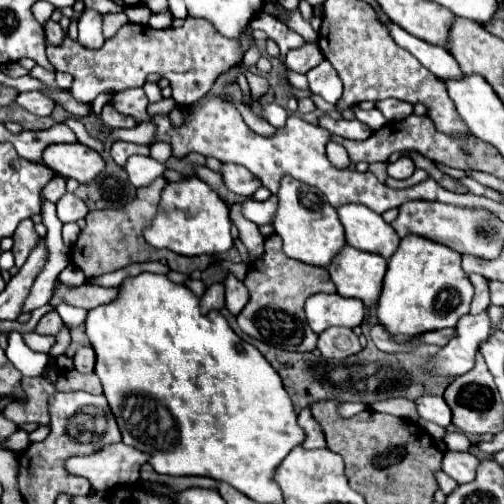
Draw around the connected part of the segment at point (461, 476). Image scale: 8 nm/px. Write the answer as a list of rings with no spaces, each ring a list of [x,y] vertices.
[[[449,450],[443,456],[443,472],[449,474],[459,484],[467,484],[467,482],[475,480],[477,466],[479,466],[479,460],[469,452],[451,452]]]

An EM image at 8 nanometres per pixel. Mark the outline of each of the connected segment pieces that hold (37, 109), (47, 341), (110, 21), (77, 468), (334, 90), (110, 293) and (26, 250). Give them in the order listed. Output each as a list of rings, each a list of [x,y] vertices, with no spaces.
[[[23,92],[17,96],[17,104],[21,104],[25,110],[37,116],[49,116],[55,108],[55,102],[43,92]]]
[[[27,332],[27,334],[23,334],[23,340],[25,340],[25,344],[27,344],[31,350],[35,350],[35,352],[45,352],[45,354],[49,354],[49,350],[51,350],[51,346],[53,346],[53,336],[41,336],[41,334],[37,334],[37,332]]]
[[[121,12],[121,14],[105,14],[103,16],[103,36],[105,38],[111,38],[123,24],[127,24],[127,16]]]
[[[117,442],[93,454],[71,456],[65,462],[65,470],[73,476],[87,478],[95,492],[105,492],[117,484],[135,484],[139,480],[139,468],[145,462],[147,456],[143,452]]]
[[[327,60],[321,62],[321,66],[313,68],[309,74],[309,90],[323,96],[327,102],[337,104],[341,100],[343,94],[343,84],[337,76],[337,72],[331,68],[331,64]]]
[[[59,284],[55,288],[53,300],[49,304],[57,306],[61,302],[67,302],[77,308],[93,310],[97,306],[113,302],[117,298],[117,294],[119,294],[117,288],[101,288],[101,286],[91,286],[91,284],[83,284],[79,288],[67,288],[65,284]]]
[[[23,220],[17,228],[17,232],[13,234],[15,246],[13,246],[13,256],[15,256],[15,266],[21,268],[27,260],[27,256],[31,254],[31,250],[39,244],[39,234],[33,228],[33,220]]]

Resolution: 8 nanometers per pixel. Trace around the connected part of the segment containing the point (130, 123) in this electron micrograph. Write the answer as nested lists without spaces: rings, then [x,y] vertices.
[[[105,106],[103,110],[101,110],[101,114],[99,114],[99,124],[101,126],[107,126],[109,130],[113,128],[133,128],[133,126],[137,126],[137,122],[131,118],[131,116],[121,116],[113,106]]]

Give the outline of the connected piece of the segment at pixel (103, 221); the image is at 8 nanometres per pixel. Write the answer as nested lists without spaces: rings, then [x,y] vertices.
[[[157,178],[149,186],[137,188],[137,196],[129,204],[125,204],[125,208],[95,210],[95,212],[87,214],[87,218],[85,218],[87,224],[81,230],[77,242],[69,250],[71,262],[85,272],[87,280],[101,276],[101,274],[107,274],[107,272],[113,272],[113,270],[119,270],[119,268],[125,268],[127,264],[133,264],[133,262],[153,262],[153,260],[157,260],[157,262],[165,262],[171,270],[177,270],[181,274],[193,272],[193,268],[205,270],[215,262],[215,258],[209,256],[209,254],[187,258],[187,256],[179,256],[179,254],[169,252],[169,250],[155,250],[155,248],[145,244],[143,228],[147,228],[151,218],[157,214],[157,204],[159,204],[159,198],[161,198],[165,184],[167,184],[165,178]]]

